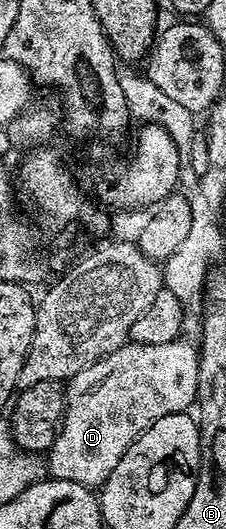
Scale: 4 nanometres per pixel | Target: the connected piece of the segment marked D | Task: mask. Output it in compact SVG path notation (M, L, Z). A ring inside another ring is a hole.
M185 339L169 343L126 342L117 351L68 378L64 386L64 412L54 443L47 451L47 469L54 480L77 482L95 489L101 486L127 447L155 421L167 414L186 412L196 402L199 389L199 354Z

